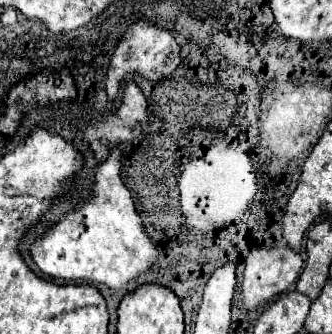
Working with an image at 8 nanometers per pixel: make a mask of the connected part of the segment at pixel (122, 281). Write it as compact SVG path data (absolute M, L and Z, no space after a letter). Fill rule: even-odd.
M113 147L109 159L99 165L95 179L93 199L81 209L63 215L41 241L31 245L31 255L37 267L51 277L103 283L117 291L145 275L157 263L159 251L141 223L133 193L121 179L121 151L117 147Z

